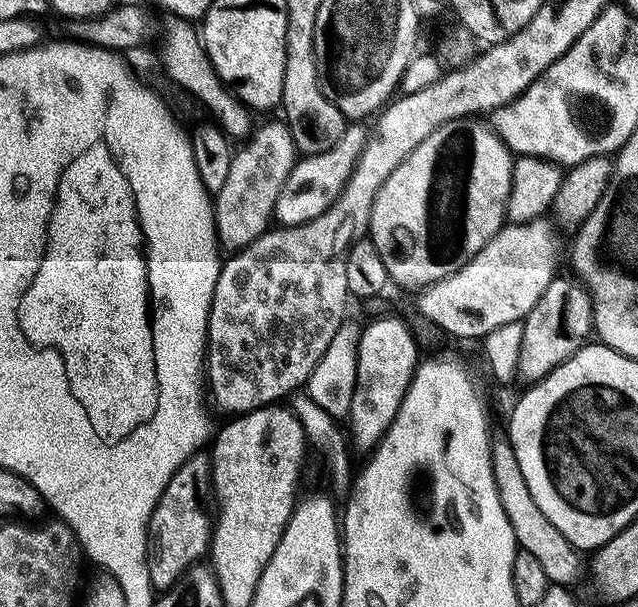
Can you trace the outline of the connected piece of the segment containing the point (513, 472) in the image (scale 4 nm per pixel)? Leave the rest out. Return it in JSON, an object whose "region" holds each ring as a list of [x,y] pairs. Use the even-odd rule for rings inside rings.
{"region":[[[510,438],[490,440],[491,464],[493,465],[493,481],[497,485],[497,497],[501,497],[501,509],[505,509],[505,517],[509,517],[509,525],[513,525],[513,537],[518,550],[530,553],[541,565],[548,584],[561,583],[575,585],[579,574],[584,574],[585,559],[579,548],[570,541],[541,513],[537,501],[533,501],[533,493],[529,493],[529,485],[525,485],[525,476],[521,473],[521,465],[517,465],[517,453],[511,447]]]}

